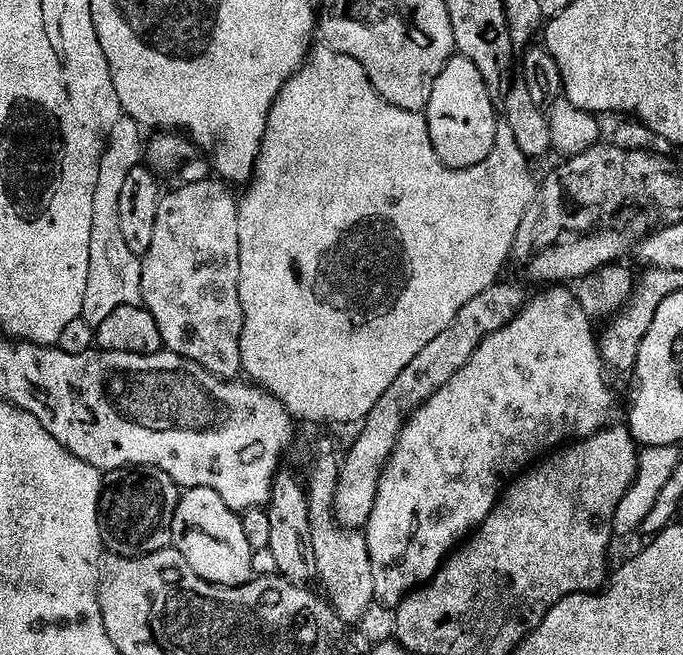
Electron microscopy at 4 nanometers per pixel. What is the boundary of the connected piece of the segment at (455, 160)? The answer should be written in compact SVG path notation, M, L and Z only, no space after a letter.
M456 54L446 62L442 74L438 74L434 82L426 119L430 142L447 168L478 166L490 158L490 150L496 145L498 108L490 90L486 90L486 82L482 82L482 74L478 74L478 66L474 66L470 58Z

